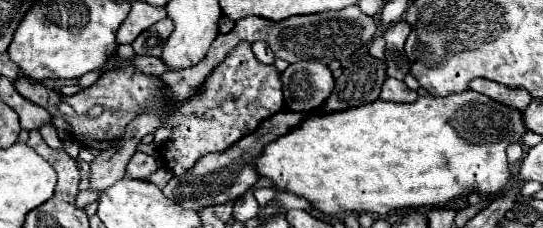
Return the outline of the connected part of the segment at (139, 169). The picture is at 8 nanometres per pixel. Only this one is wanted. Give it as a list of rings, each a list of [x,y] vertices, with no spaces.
[[[137,151],[131,161],[127,163],[127,173],[133,179],[147,179],[151,177],[155,171],[159,169],[159,161],[155,155],[145,155],[141,151]]]

